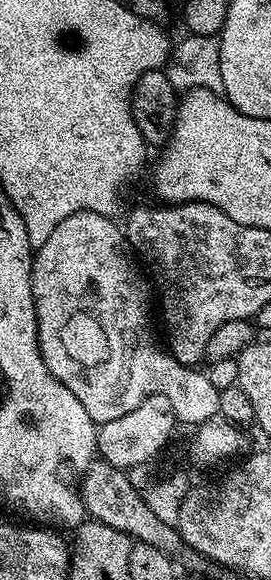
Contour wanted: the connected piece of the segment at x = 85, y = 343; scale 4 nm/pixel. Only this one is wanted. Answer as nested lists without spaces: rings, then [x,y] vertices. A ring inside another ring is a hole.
[[[80,211],[59,222],[47,242],[36,249],[32,294],[36,306],[37,340],[44,364],[52,376],[63,382],[67,390],[79,399],[83,410],[98,425],[129,414],[145,398],[155,394],[163,394],[171,400],[178,423],[191,428],[203,425],[220,415],[219,392],[212,386],[208,373],[179,363],[171,352],[159,346],[151,322],[153,300],[150,285],[125,239],[124,229],[115,223],[112,217],[95,214],[94,211]]]

